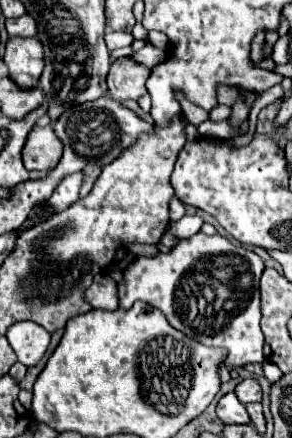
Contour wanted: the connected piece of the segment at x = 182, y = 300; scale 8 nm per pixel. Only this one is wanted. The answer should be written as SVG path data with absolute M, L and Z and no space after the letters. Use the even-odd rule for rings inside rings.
M197 233L197 235L189 237L189 239L179 239L177 245L171 247L169 253L157 253L157 255L153 255L153 257L137 257L135 261L131 261L131 263L123 269L123 281L117 285L117 291L119 291L119 307L129 309L135 301L143 301L143 303L159 309L159 311L165 315L165 319L169 321L169 325L175 327L177 331L185 333L187 337L191 337L191 339L195 339L195 341L199 341L199 343L203 343L203 345L207 345L207 347L221 347L221 349L225 349L227 355L225 355L223 365L243 367L243 365L249 365L249 363L263 363L263 361L265 361L265 355L263 355L263 331L261 331L261 327L259 327L259 319L261 319L261 311L259 311L259 277L261 277L261 273L263 273L263 267L265 267L265 265L263 265L263 259L261 259L255 251L249 251L249 249L245 249L245 247L239 247L239 245L231 243L229 239L225 239L225 237L221 237L221 235L209 237L209 235L205 235L205 233Z

